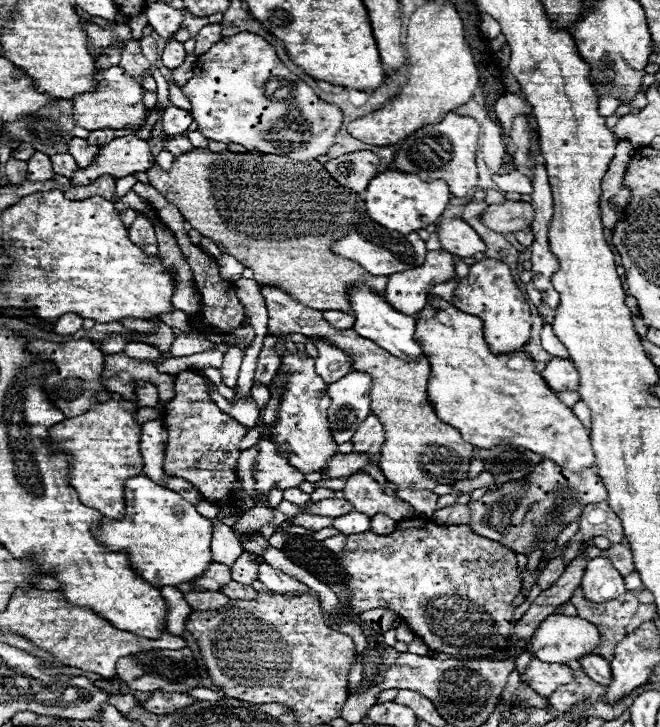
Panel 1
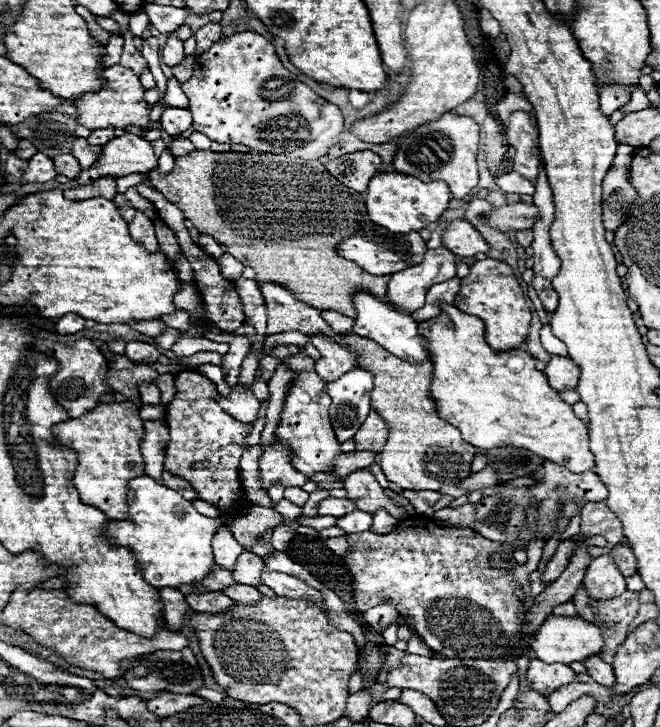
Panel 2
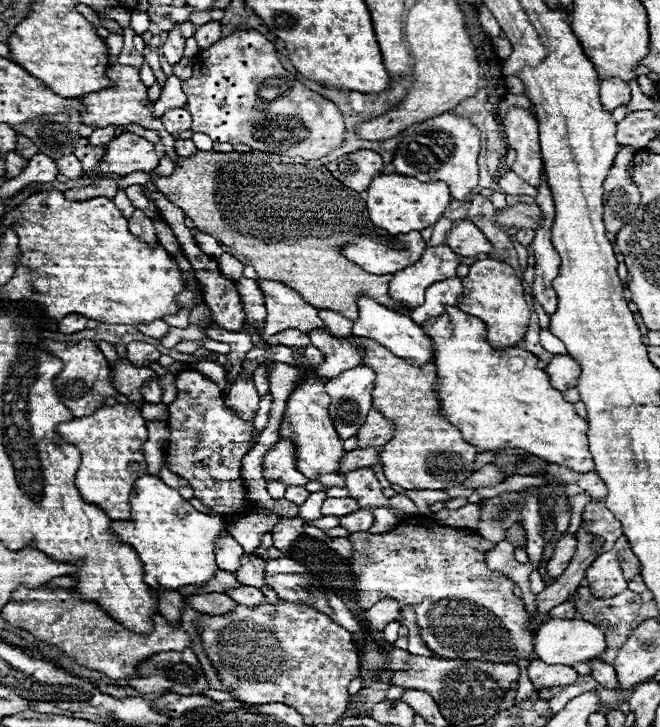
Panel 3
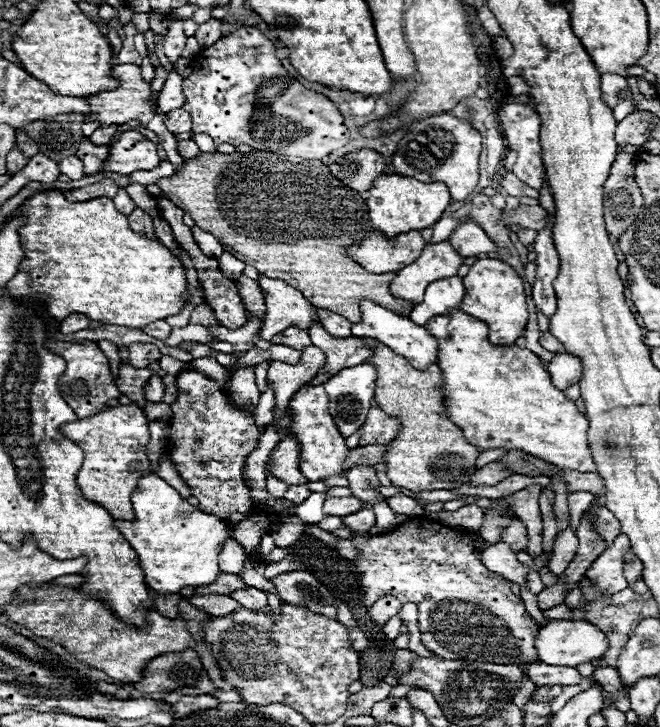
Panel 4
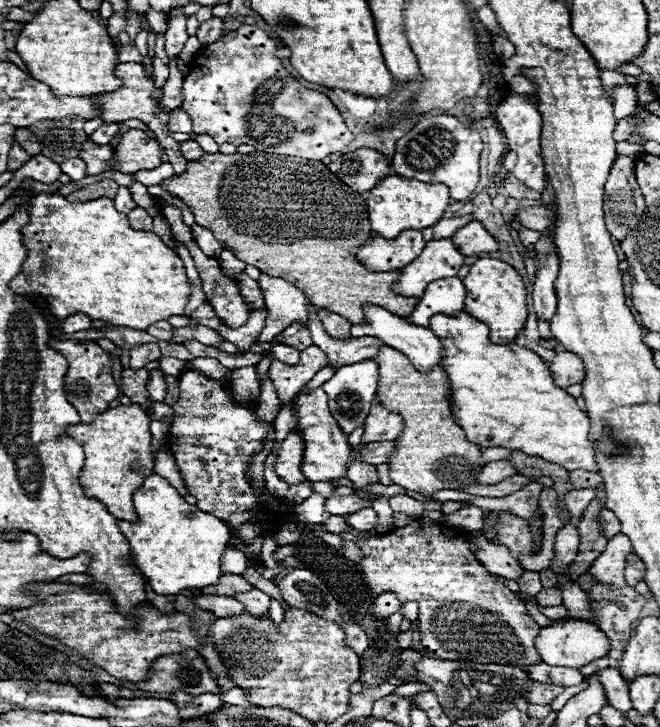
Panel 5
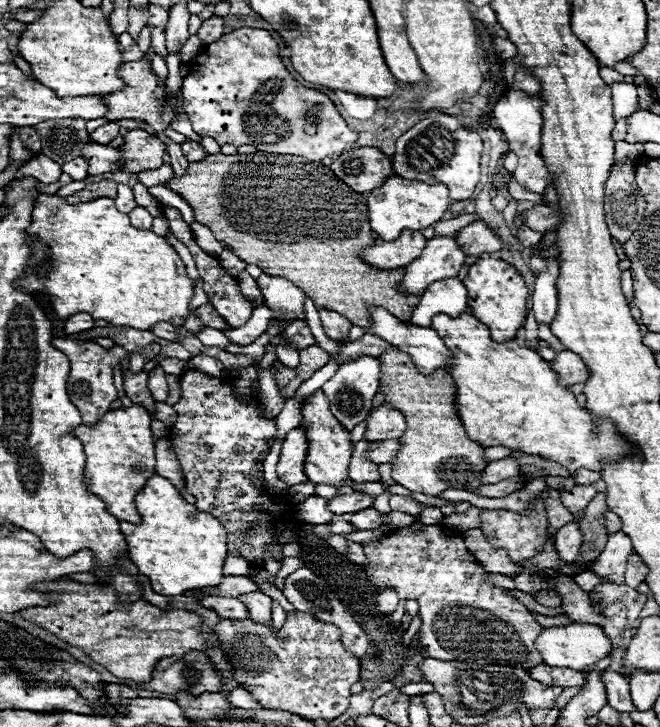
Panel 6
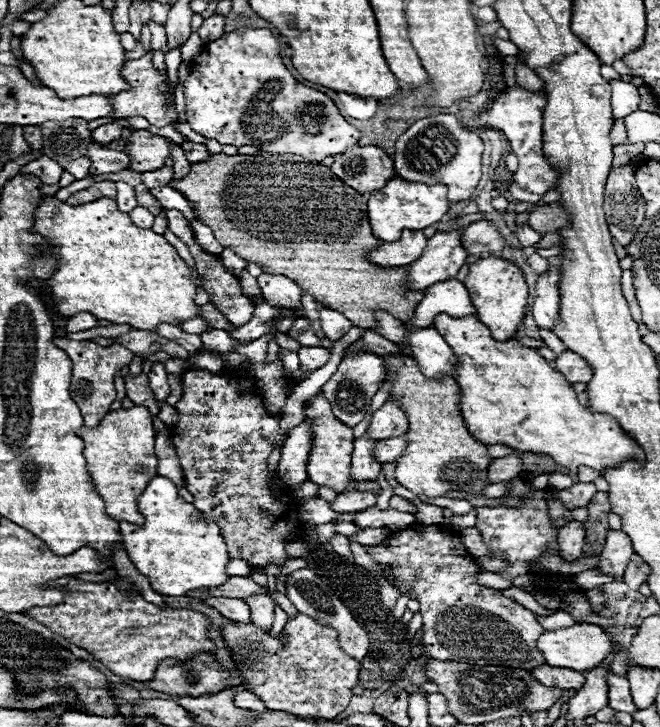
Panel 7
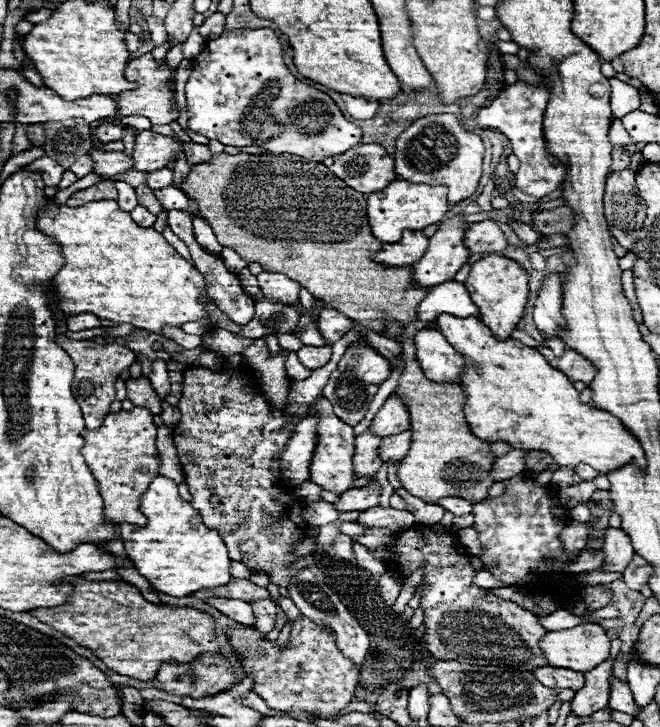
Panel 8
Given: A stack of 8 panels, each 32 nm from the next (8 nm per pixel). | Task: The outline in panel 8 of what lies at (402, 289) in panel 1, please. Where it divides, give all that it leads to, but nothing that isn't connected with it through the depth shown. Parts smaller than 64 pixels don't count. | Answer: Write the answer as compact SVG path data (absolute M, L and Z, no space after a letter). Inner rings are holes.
M456 214L440 224L430 238L428 250L420 262L412 264L416 286L436 286L454 280L454 274L468 262L470 250L464 246L464 234L470 224L464 222L464 214Z

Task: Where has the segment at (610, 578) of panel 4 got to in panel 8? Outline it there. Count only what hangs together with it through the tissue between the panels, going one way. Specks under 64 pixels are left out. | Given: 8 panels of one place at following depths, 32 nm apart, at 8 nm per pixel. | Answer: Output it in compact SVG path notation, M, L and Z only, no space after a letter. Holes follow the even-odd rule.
M606 528L604 530L604 570L608 572L624 572L626 566L630 564L632 556L636 554L630 538L624 530L620 528Z

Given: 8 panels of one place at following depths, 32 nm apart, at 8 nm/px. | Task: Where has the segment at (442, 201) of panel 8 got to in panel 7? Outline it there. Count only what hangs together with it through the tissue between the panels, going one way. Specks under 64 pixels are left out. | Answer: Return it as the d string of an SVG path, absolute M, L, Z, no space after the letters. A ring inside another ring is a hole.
M392 178L382 190L376 190L368 198L368 218L372 232L382 242L396 242L402 236L402 230L424 230L436 222L442 220L442 216L448 212L448 188L444 184L428 186L428 184L416 184L400 178Z

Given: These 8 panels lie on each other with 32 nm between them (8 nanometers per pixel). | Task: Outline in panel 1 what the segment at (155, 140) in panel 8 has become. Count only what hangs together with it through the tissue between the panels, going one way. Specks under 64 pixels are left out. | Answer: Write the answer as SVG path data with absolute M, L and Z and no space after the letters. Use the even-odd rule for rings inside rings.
M122 136L114 138L106 146L100 148L100 154L94 158L90 168L80 168L74 172L72 182L74 184L88 184L104 174L114 178L124 178L134 172L146 172L156 164L152 150L146 140L140 140L138 136Z

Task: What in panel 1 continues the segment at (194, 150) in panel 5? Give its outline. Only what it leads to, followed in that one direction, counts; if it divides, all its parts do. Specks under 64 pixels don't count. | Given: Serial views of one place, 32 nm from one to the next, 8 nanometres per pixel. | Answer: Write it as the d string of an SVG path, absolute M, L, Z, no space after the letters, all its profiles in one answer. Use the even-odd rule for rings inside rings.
M172 136L172 138L168 138L168 140L164 142L164 146L166 146L166 150L172 152L174 156L178 156L178 154L186 154L186 152L194 150L194 146L190 144L190 140L184 138L184 136Z

